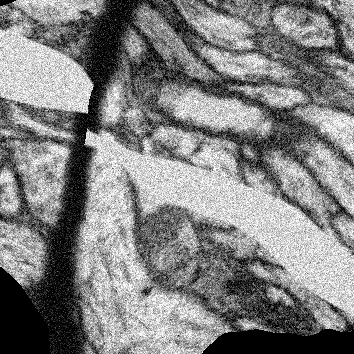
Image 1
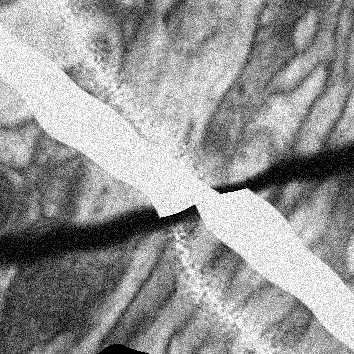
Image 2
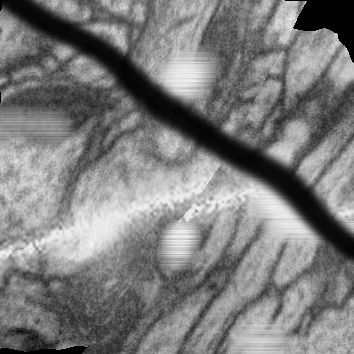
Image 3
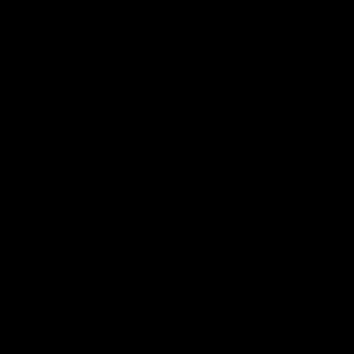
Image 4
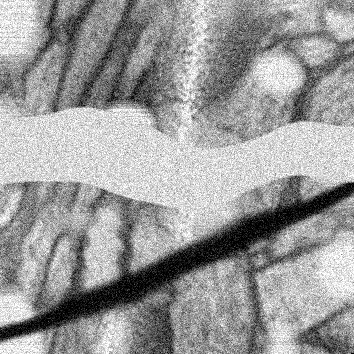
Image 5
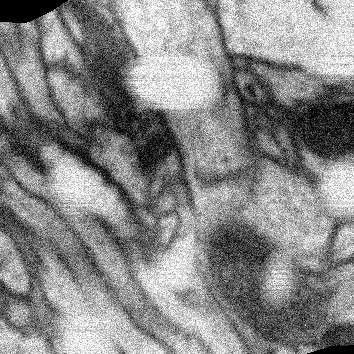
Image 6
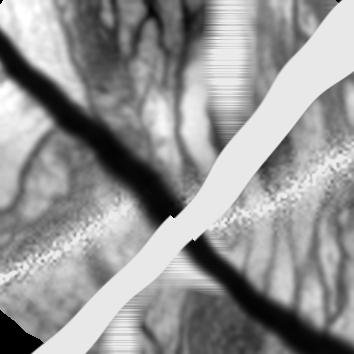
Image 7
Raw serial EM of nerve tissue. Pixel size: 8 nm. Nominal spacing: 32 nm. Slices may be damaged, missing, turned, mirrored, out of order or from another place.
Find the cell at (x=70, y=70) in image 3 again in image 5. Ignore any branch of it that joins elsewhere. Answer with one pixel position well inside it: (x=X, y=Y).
(x=302, y=226)

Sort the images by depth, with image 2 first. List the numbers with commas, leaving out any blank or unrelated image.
2, 1, 7, 6, 5, 3

